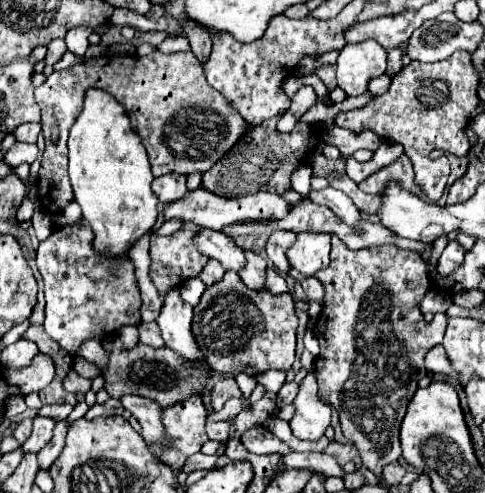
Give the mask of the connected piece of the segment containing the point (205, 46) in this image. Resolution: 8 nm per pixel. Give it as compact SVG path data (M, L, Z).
M185 23L185 37L189 39L191 53L199 59L199 63L205 63L211 53L211 35L201 31L197 23Z

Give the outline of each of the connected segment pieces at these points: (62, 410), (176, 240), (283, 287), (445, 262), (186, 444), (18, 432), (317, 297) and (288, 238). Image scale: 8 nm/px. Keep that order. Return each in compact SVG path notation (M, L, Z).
M66 403L43 405L43 407L37 411L37 415L41 415L41 417L51 417L51 419L57 423L57 421L65 419L65 417L67 417L73 409L73 406Z
M183 223L179 231L175 231L169 237L161 237L161 235L151 235L149 239L149 253L151 253L151 269L149 269L149 277L153 281L153 285L159 291L159 297L165 299L167 291L171 287L179 287L185 279L191 277L199 277L199 273L203 271L205 263L209 261L207 255L203 255L195 245L193 245L193 237L199 233L199 225L195 223Z
M269 269L269 271L267 271L267 289L269 289L273 295L279 295L279 293L285 293L285 291L287 291L287 283L285 283L285 279L283 279L277 271Z
M451 241L445 251L441 253L441 257L437 264L437 271L442 277L448 277L453 271L457 270L460 263L465 257L465 249L463 245L459 245L457 241Z
M191 395L187 397L185 401L173 405L173 407L167 407L163 409L161 413L161 423L165 427L165 439L163 443L155 443L155 445L149 445L149 451L153 453L153 457L165 465L169 465L175 473L181 473L185 461L197 453L201 449L201 445L207 441L207 435L205 435L205 421L207 421L207 409L203 405L203 399L201 395Z
M23 419L19 425L17 425L17 429L15 429L15 439L23 445L27 439L29 439L29 435L31 435L31 429L33 429L33 421L31 419Z
M315 277L306 278L301 282L302 288L310 300L319 304L323 303L325 291L321 282Z
M273 231L267 239L267 245L265 245L265 251L267 251L267 257L273 261L273 265L283 271L283 273L289 273L291 265L285 257L285 251L295 243L295 233L293 231Z

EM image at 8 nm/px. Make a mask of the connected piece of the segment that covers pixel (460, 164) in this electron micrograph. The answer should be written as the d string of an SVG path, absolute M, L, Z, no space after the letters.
M445 153L445 155L447 155L449 161L451 161L451 183L453 183L457 177L461 179L461 175L465 175L467 165L469 165L469 157L467 157L467 155L459 157L459 155L453 155L453 153Z

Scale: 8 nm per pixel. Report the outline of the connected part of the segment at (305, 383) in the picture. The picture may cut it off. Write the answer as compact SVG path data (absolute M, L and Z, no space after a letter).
M309 371L307 377L299 383L299 393L293 401L295 415L289 421L289 427L297 439L317 441L329 427L331 407L317 397L315 373Z

